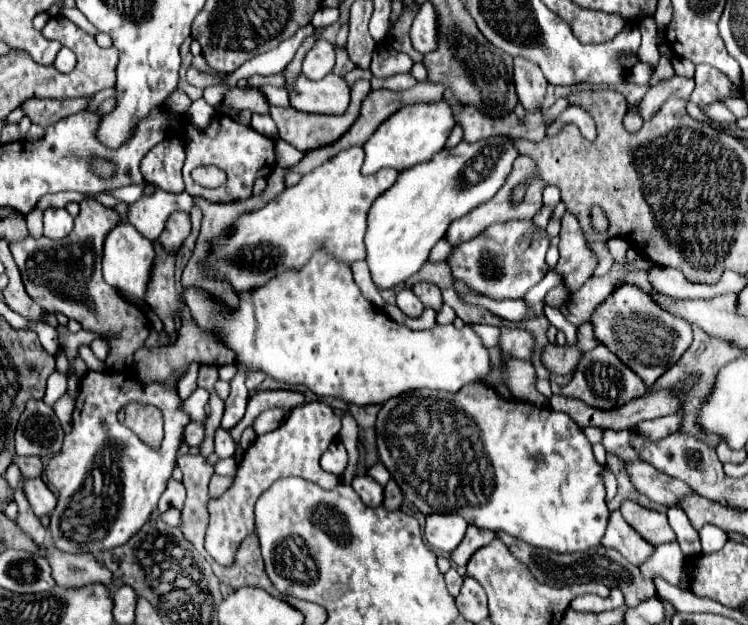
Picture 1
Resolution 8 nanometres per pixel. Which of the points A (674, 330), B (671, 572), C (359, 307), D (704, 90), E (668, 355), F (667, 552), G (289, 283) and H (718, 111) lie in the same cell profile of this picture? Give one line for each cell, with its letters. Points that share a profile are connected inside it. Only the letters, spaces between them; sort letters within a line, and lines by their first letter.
A E
B F
C G
D
H

